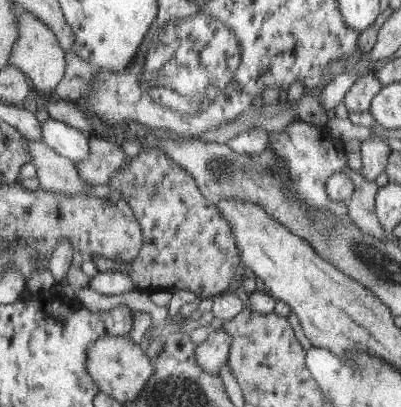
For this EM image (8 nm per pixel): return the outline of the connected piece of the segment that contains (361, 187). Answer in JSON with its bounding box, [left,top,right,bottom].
[342,166,385,240]

